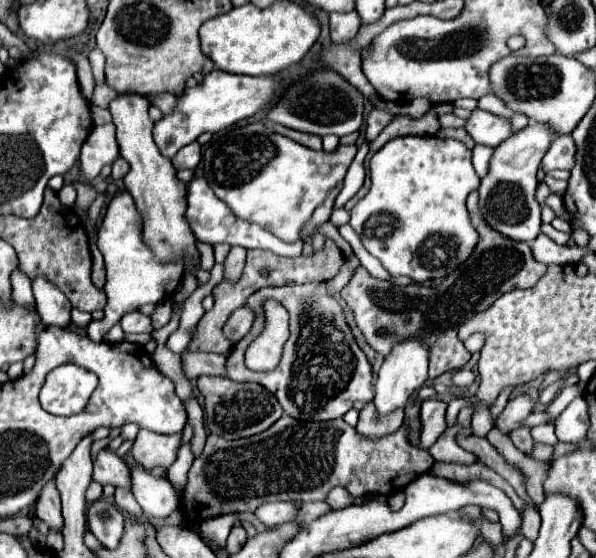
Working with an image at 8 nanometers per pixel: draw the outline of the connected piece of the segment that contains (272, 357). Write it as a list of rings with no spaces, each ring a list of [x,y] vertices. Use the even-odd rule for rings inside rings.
[[[267,301],[265,317],[267,317],[267,325],[263,333],[249,345],[245,353],[245,363],[257,371],[267,371],[279,363],[283,343],[287,341],[289,335],[289,315],[283,305],[275,301]]]

